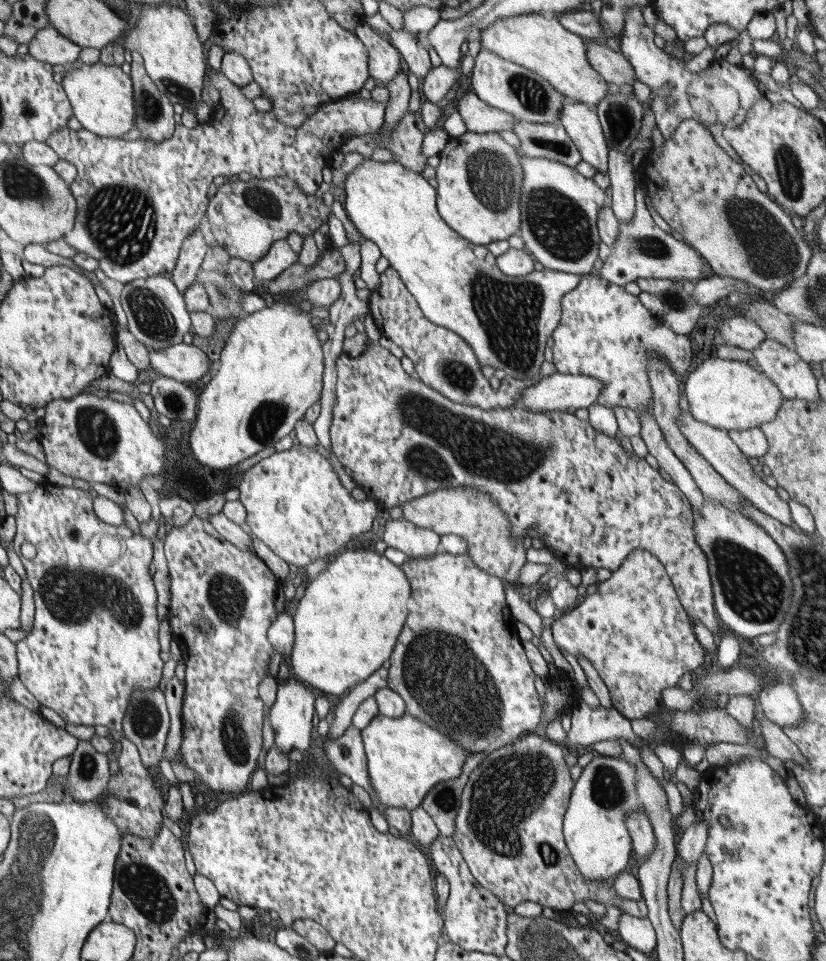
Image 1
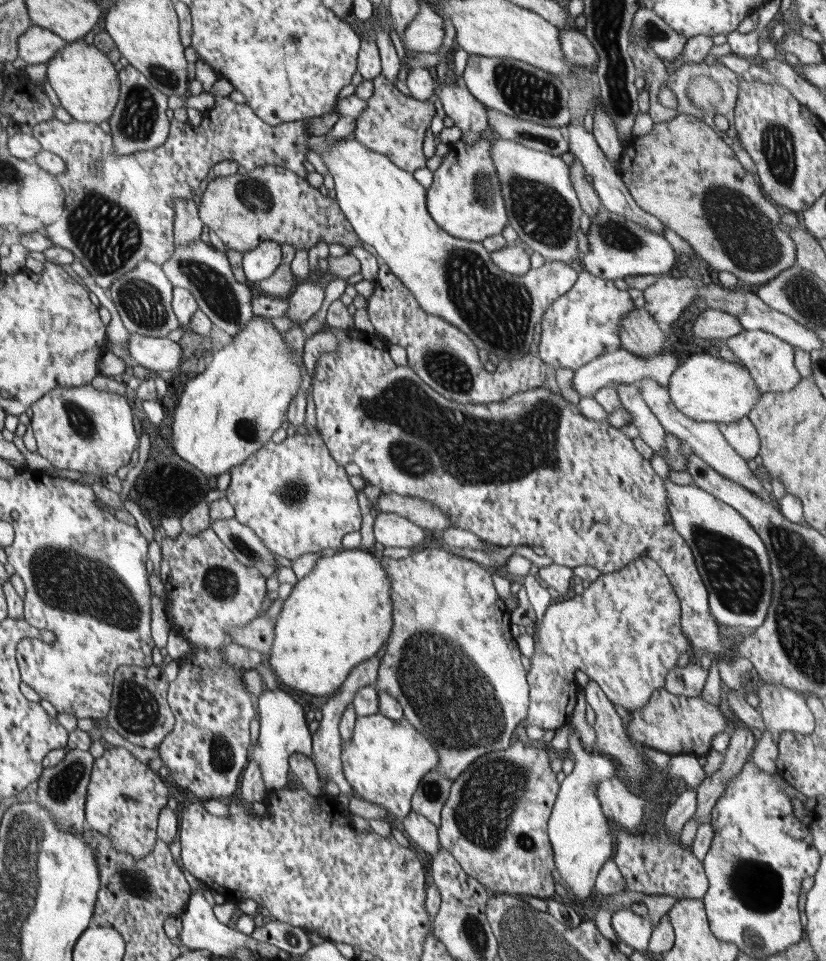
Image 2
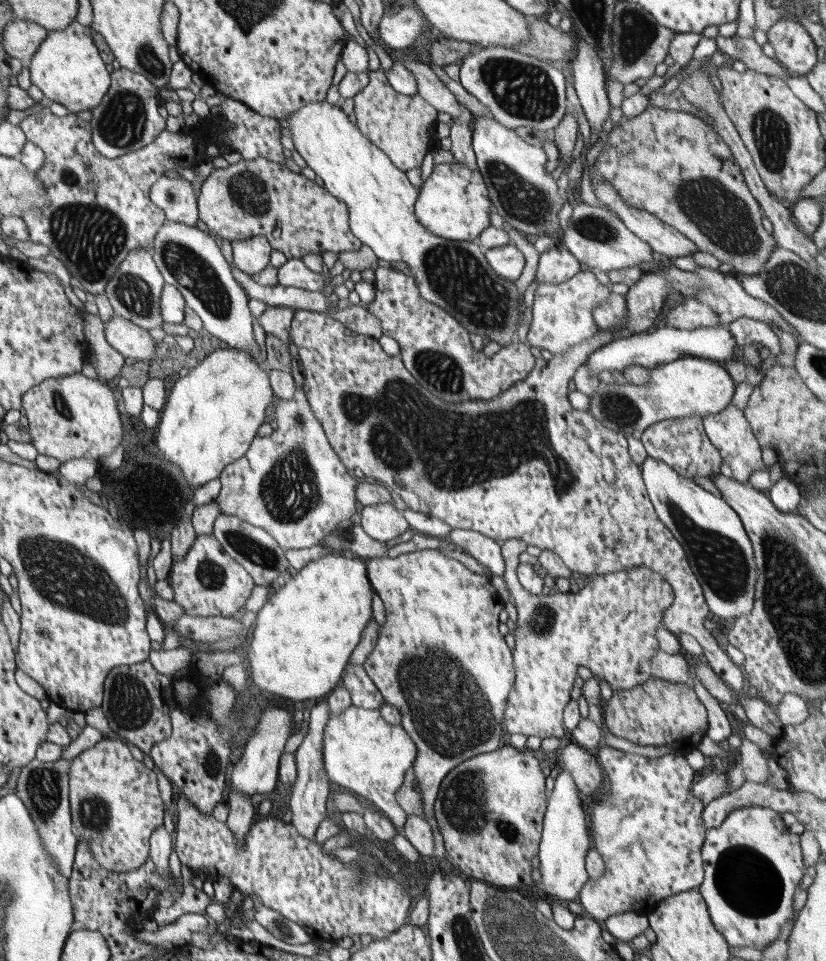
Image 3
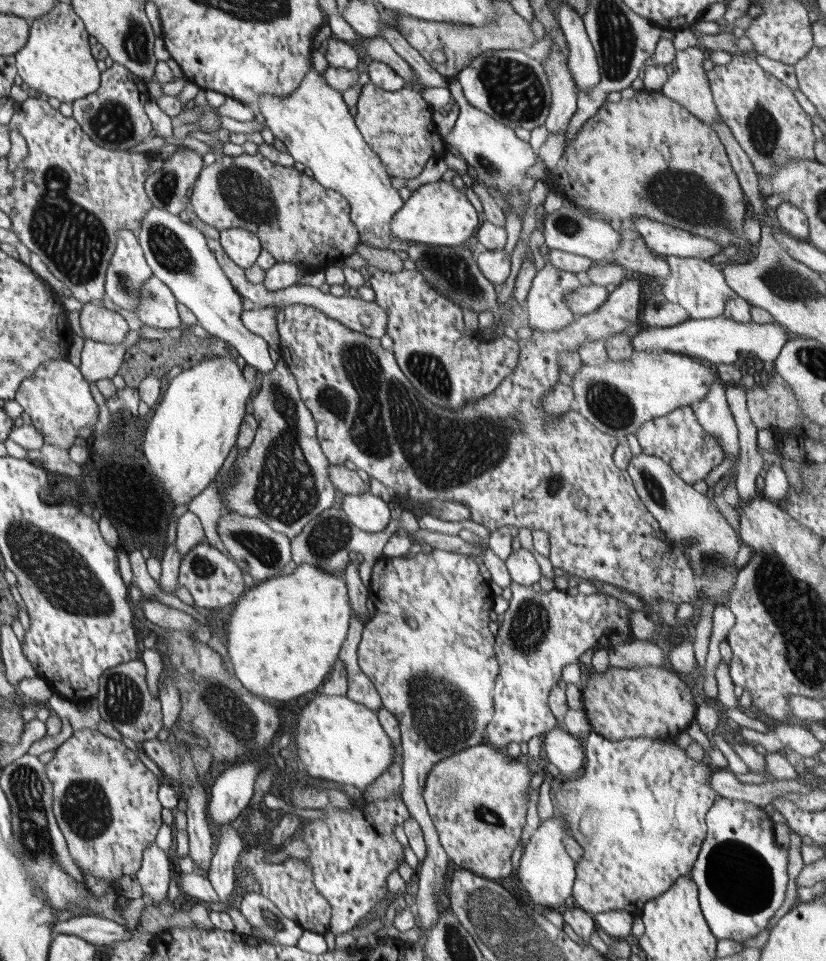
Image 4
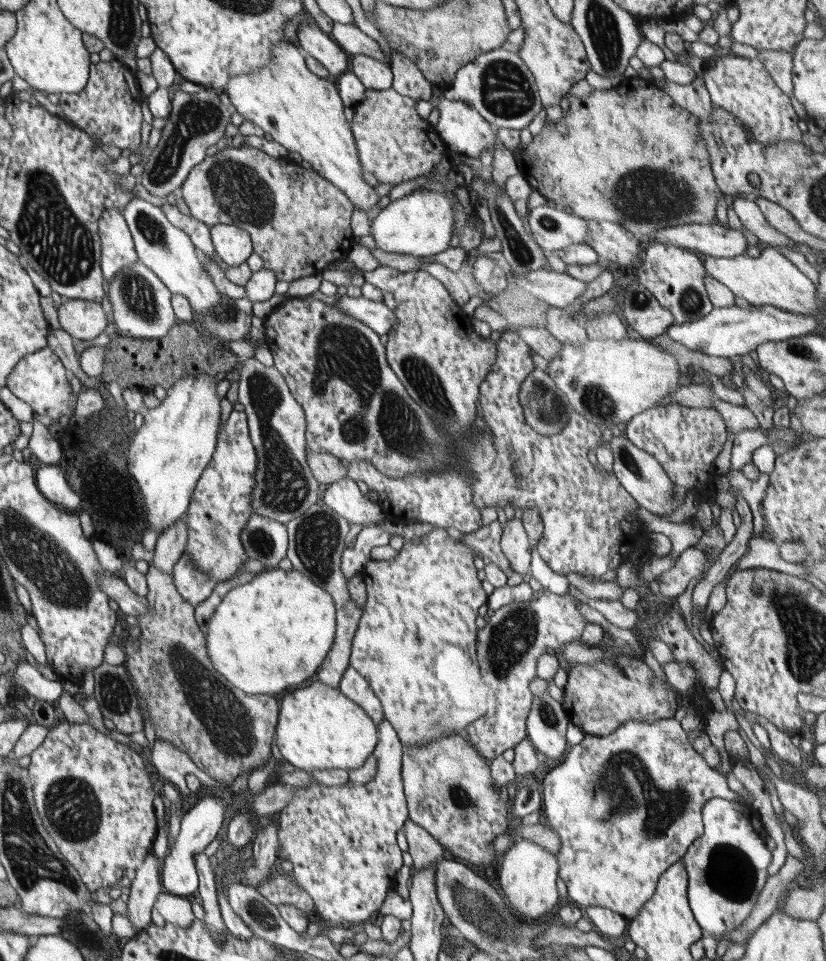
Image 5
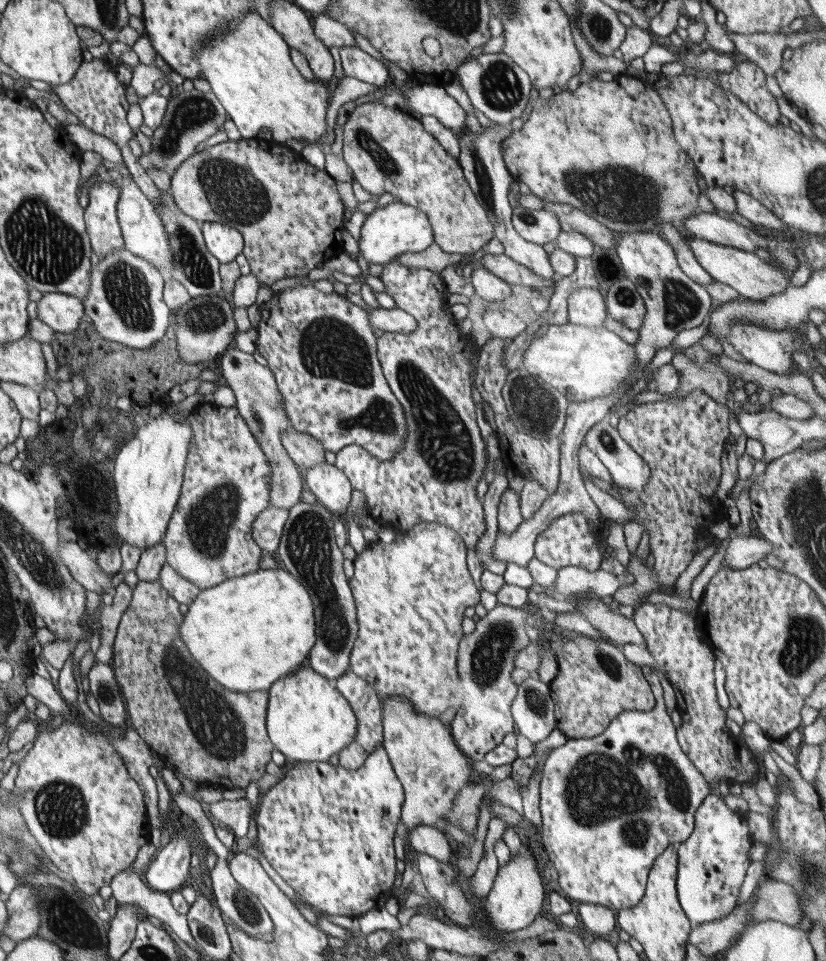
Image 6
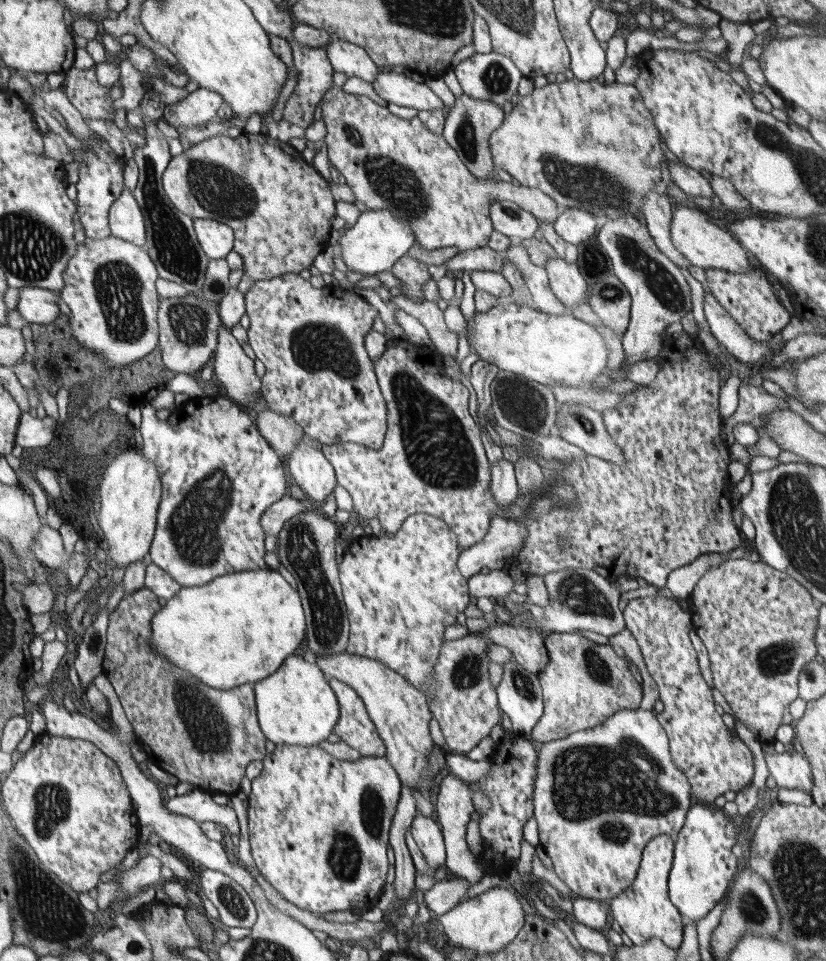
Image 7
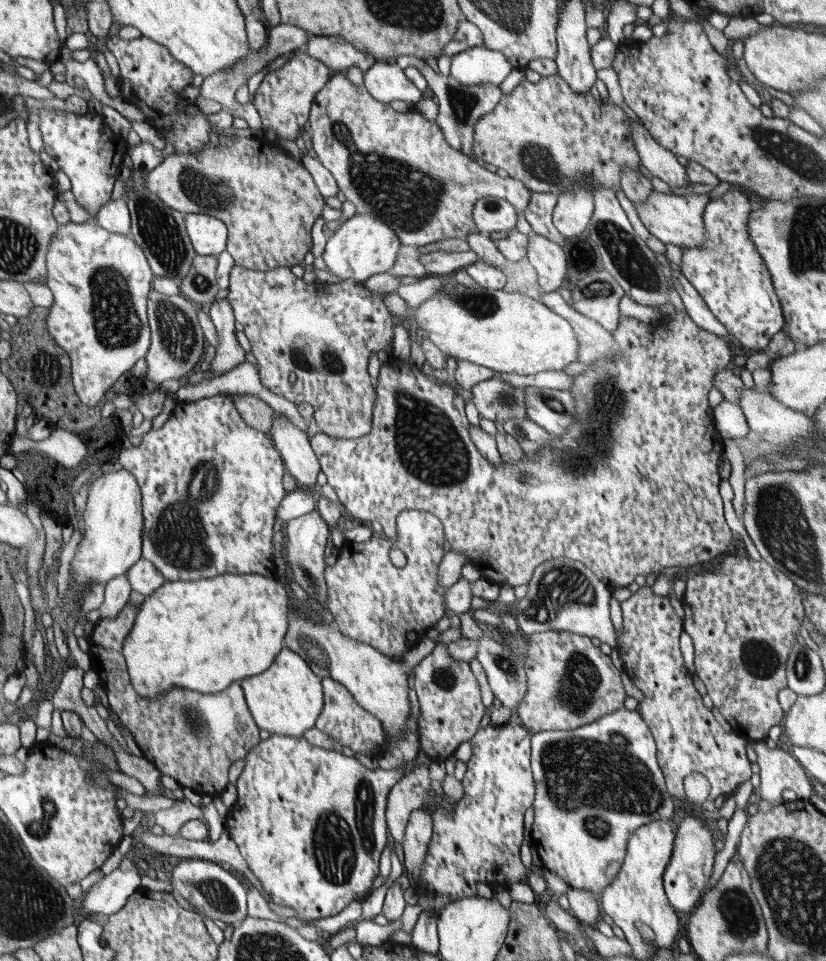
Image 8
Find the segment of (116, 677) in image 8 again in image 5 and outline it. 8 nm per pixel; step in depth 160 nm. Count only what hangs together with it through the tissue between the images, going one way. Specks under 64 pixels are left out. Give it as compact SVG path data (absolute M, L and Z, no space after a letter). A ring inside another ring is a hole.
M151 566L146 574L146 582L148 613L136 617L142 636L140 639L132 639L127 634L126 627L126 637L121 644L125 652L124 666L136 688L143 715L150 715L156 727L157 739L168 741L189 754L196 766L213 779L231 784L233 779L243 772L252 772L264 766L271 756L270 750L279 721L278 700L272 695L245 694L233 687L221 672L216 670L209 659L205 634L196 623L195 607L178 594L172 575Z

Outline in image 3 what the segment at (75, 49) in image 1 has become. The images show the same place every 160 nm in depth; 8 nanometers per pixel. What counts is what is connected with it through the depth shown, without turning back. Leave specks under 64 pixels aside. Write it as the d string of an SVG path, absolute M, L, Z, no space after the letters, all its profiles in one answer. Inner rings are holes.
M15 18L11 23L6 25L5 31L3 32L3 45L6 52L12 57L16 57L16 59L19 60L24 59L26 63L28 63L34 54L36 54L36 51L41 47L45 36L48 36L49 34L50 30L39 24Z

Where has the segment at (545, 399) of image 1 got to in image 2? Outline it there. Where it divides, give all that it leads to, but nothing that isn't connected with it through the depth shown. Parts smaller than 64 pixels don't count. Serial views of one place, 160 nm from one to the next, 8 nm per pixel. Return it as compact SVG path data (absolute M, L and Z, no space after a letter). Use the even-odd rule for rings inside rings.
M620 348L618 351L605 352L592 360L592 362L585 364L582 368L576 369L572 380L572 388L581 397L593 397L604 386L635 383L643 377L650 377L665 388L668 388L669 380L676 369L677 358L674 353L663 351L661 354L655 354L654 356L638 356L626 351L624 348Z

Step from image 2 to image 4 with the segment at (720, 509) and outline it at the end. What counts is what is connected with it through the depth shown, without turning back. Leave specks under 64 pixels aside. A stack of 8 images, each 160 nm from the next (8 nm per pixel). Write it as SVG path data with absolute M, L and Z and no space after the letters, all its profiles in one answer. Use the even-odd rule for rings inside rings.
M644 453L634 455L629 460L626 470L632 477L640 498L659 522L668 539L680 544L686 543L688 539L696 541L694 544L684 544L682 552L688 555L700 595L711 598L714 606L727 604L740 573L734 566L734 559L740 551L741 544L738 531L728 523L711 495L696 491L691 484L684 482L669 464L657 456Z

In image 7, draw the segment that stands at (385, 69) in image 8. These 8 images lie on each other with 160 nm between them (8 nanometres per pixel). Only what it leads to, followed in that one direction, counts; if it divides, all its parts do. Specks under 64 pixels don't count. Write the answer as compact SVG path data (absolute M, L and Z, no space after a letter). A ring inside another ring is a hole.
M382 69L372 86L378 97L388 104L414 108L419 112L444 109L444 102L425 83L411 80L407 73L396 74Z

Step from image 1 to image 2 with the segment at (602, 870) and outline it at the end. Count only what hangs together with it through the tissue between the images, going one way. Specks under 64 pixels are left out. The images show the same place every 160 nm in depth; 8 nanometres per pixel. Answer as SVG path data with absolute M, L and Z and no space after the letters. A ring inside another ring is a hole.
M574 727L569 736L569 749L576 763L573 771L566 775L560 785L552 814L550 815L550 819L548 819L548 834L552 843L553 859L555 860L557 870L564 879L564 882L568 884L568 888L570 888L568 892L572 899L575 896L579 898L589 896L592 888L595 887L595 880L600 869L604 866L605 862L613 858L613 854L615 853L615 836L611 827L613 824L602 810L601 802L597 795L597 784L601 780L617 777L617 773L616 764L612 763L609 756L594 753L582 744L579 740L579 733L574 732Z

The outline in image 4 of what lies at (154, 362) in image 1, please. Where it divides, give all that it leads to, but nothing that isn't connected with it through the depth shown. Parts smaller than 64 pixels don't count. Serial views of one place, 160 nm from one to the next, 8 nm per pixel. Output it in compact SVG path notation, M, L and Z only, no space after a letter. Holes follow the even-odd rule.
M85 303L80 311L83 336L103 344L122 344L130 332L128 323L116 311L106 309L102 303Z

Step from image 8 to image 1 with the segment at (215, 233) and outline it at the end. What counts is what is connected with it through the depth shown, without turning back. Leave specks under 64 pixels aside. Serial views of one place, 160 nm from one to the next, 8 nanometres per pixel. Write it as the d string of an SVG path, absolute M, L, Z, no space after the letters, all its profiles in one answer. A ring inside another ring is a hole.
M287 239L276 241L260 260L253 263L254 277L258 280L274 280L297 262L299 253L292 250Z

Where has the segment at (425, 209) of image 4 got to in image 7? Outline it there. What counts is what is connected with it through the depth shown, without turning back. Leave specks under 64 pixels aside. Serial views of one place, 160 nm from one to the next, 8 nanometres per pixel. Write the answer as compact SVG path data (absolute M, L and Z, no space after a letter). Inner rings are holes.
M369 210L360 214L358 220L340 237L341 254L350 271L362 274L378 274L391 270L394 263L414 246L416 237L408 221L384 210Z

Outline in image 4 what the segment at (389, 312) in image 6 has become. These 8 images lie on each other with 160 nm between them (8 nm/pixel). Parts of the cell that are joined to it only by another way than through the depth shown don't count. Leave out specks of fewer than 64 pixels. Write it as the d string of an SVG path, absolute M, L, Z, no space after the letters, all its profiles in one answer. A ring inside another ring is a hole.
M207 238L209 249L215 254L218 264L225 272L227 279L235 286L236 292L244 299L251 300L257 308L261 307L273 307L282 306L286 307L289 304L306 304L313 306L323 312L326 316L332 317L334 320L340 322L351 328L356 332L362 332L366 336L372 336L374 338L382 338L387 330L387 314L385 310L374 302L368 302L362 300L360 297L351 297L348 294L344 294L340 297L334 296L331 293L322 292L319 288L314 286L299 284L292 285L288 288L282 288L282 290L271 291L266 288L266 285L262 283L254 283L246 278L245 268L238 266L221 247L221 242L216 239Z

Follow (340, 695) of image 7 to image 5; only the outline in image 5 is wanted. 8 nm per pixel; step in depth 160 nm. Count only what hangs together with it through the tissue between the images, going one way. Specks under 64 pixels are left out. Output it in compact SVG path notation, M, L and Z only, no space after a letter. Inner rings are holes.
M349 665L345 670L342 681L340 681L338 686L344 696L361 706L366 711L366 714L373 718L376 726L385 719L380 699L372 691L368 682L358 674L358 671L352 665Z

